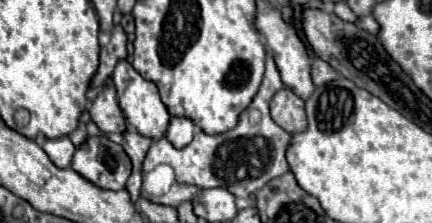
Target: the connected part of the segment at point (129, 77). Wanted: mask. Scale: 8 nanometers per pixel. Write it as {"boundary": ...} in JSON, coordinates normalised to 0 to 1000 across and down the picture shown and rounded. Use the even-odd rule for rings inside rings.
{"boundary":[[[275,274],[266,318],[262,318],[262,372],[266,372],[266,399],[271,399],[271,444],[275,444],[275,471],[289,507],[289,534],[299,543],[299,561],[308,561],[326,605],[340,605],[340,614],[377,614],[382,605],[382,578],[391,561],[391,498],[387,480],[377,471],[373,435],[368,435],[368,408],[363,408],[363,381],[345,354],[331,354],[299,274]]]}

